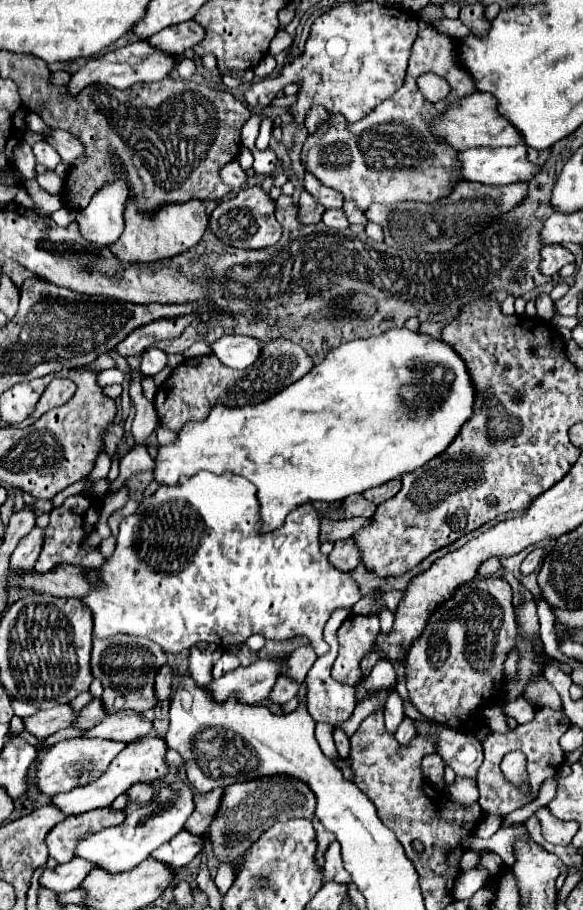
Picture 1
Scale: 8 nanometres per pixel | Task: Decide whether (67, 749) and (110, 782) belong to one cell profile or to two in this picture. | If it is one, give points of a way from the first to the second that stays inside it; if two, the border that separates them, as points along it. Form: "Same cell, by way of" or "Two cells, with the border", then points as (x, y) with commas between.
Two cells, with the border (73, 789), (75, 787), (87, 786), (90, 782), (101, 778), (102, 774), (106, 773), (107, 767), (110, 766), (119, 754)

